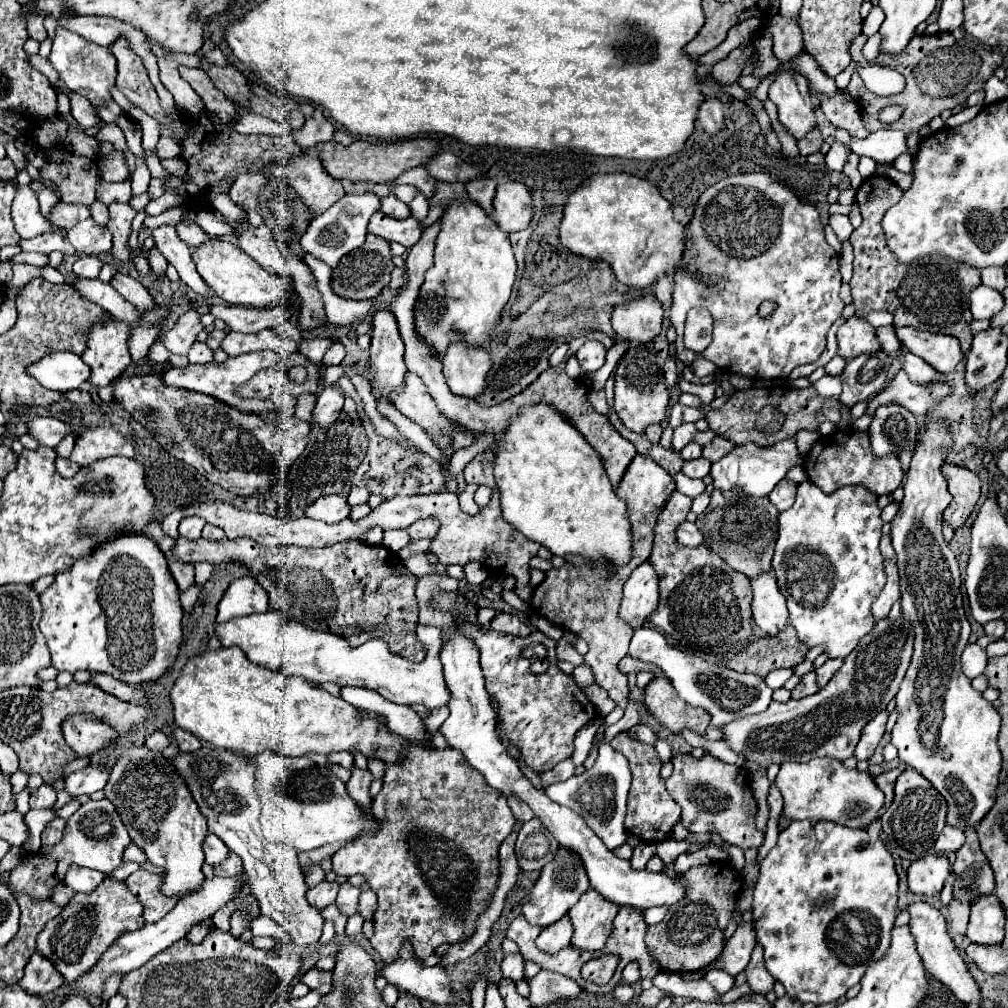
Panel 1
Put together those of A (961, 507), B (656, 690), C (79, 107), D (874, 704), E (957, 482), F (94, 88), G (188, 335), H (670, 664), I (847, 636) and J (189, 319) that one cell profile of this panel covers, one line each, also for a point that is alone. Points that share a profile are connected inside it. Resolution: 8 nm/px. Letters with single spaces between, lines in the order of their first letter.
A E
B
C
D
F
G J
H
I

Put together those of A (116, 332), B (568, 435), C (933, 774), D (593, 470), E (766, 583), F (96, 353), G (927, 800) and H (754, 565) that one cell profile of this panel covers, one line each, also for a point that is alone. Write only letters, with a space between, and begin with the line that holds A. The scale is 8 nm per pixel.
A F
B D
C
E
G
H

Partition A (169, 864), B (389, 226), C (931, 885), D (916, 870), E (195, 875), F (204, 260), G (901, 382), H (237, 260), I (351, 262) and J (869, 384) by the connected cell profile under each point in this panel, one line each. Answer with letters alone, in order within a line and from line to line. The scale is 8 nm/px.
A E
B
C D
F H
G
I
J

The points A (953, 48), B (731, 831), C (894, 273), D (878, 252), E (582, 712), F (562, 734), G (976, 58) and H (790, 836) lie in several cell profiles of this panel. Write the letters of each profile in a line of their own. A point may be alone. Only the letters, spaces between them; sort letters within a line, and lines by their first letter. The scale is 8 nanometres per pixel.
A G
B
C D
E F
H

